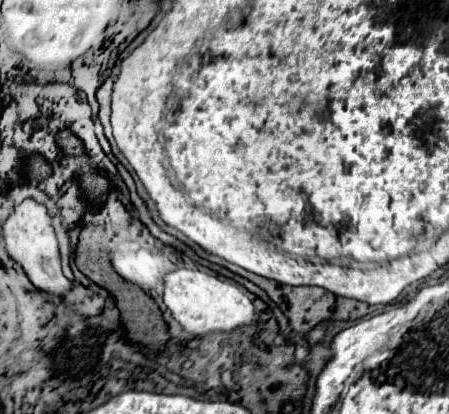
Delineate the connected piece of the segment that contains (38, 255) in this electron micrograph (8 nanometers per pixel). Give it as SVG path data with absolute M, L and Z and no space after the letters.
M34 198L24 200L20 206L16 206L14 214L4 222L2 234L6 240L8 254L24 268L26 276L30 278L30 282L36 288L48 290L48 292L54 292L60 296L64 296L72 288L72 282L68 278L64 278L62 270L60 270L58 240L56 240L56 232L52 226L52 216L44 204L36 202Z

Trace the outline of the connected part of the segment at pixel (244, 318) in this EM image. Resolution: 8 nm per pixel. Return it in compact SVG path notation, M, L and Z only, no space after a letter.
M174 270L164 278L164 304L170 308L174 320L192 336L204 336L208 332L230 332L242 324L256 326L260 316L254 312L250 298L234 284L222 282L200 270Z

